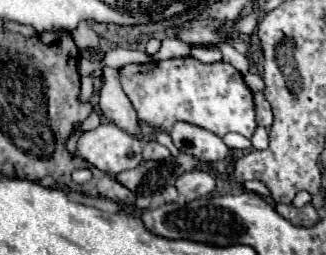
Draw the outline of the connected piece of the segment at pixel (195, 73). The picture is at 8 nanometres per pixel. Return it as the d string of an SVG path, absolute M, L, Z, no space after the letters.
M176 57L146 65L126 65L120 69L120 83L140 123L168 131L176 121L188 121L218 137L234 131L250 137L256 129L254 97L242 73L230 63L204 65L194 57Z

